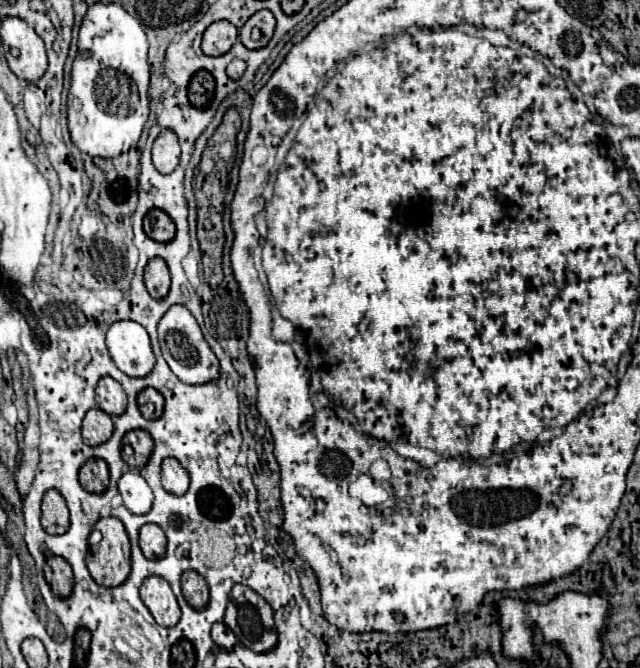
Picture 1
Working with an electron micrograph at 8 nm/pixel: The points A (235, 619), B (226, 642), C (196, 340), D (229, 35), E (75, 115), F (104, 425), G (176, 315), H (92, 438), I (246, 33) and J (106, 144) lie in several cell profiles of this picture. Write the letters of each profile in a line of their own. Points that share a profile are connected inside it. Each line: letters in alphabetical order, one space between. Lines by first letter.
A
B
C G
D
E J
F H
I

